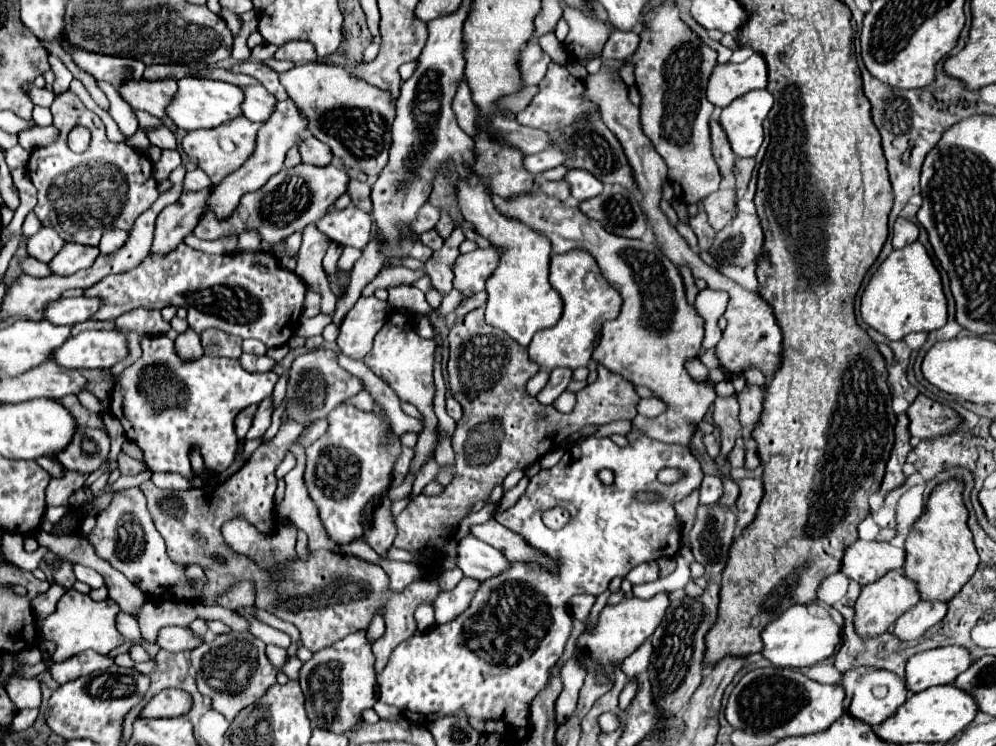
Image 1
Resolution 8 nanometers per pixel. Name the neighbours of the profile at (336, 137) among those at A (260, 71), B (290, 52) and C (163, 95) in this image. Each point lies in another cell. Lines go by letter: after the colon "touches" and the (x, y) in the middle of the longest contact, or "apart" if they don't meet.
A: touches (283, 86)
B: touches (306, 62)
C: apart

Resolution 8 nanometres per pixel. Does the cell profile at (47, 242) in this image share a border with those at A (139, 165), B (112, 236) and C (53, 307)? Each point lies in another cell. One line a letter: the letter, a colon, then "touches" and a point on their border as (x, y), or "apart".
A: touches (55, 232)
B: apart
C: apart

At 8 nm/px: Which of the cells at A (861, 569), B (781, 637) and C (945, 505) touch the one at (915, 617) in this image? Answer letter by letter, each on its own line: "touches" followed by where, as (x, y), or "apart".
A: apart
B: apart
C: touches (934, 600)

